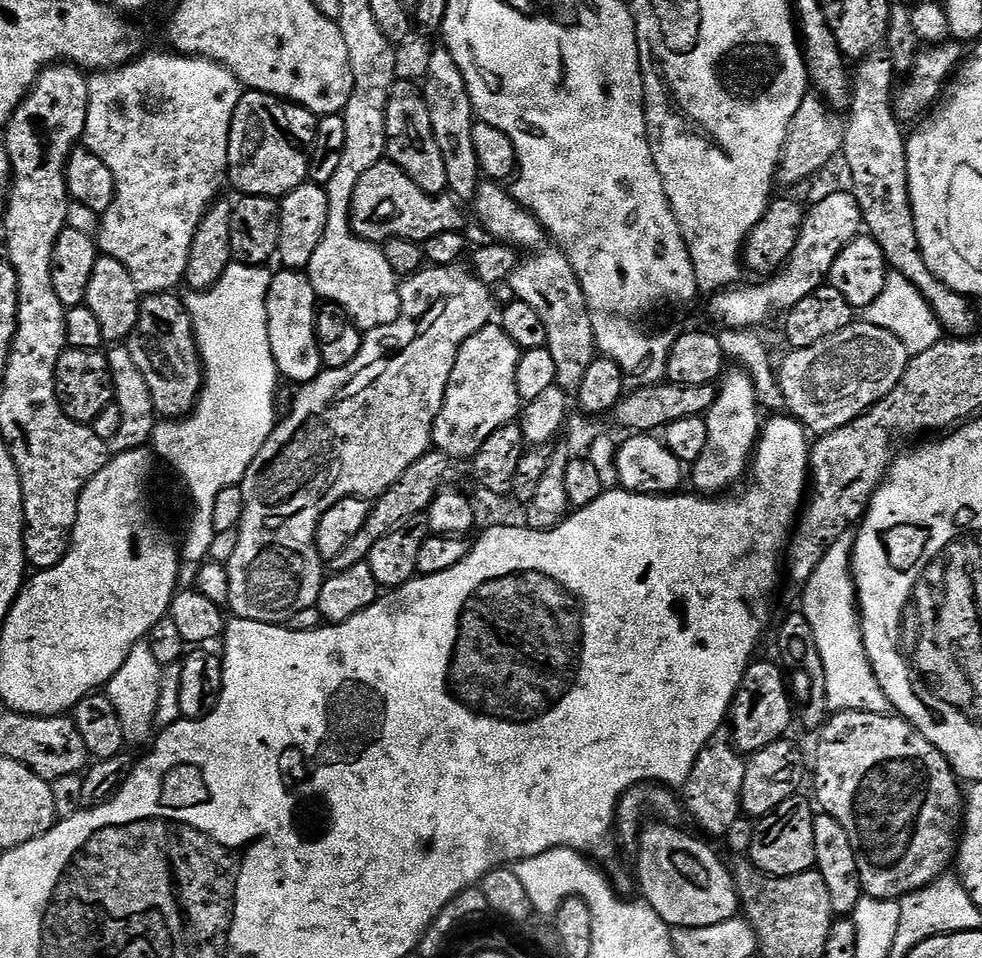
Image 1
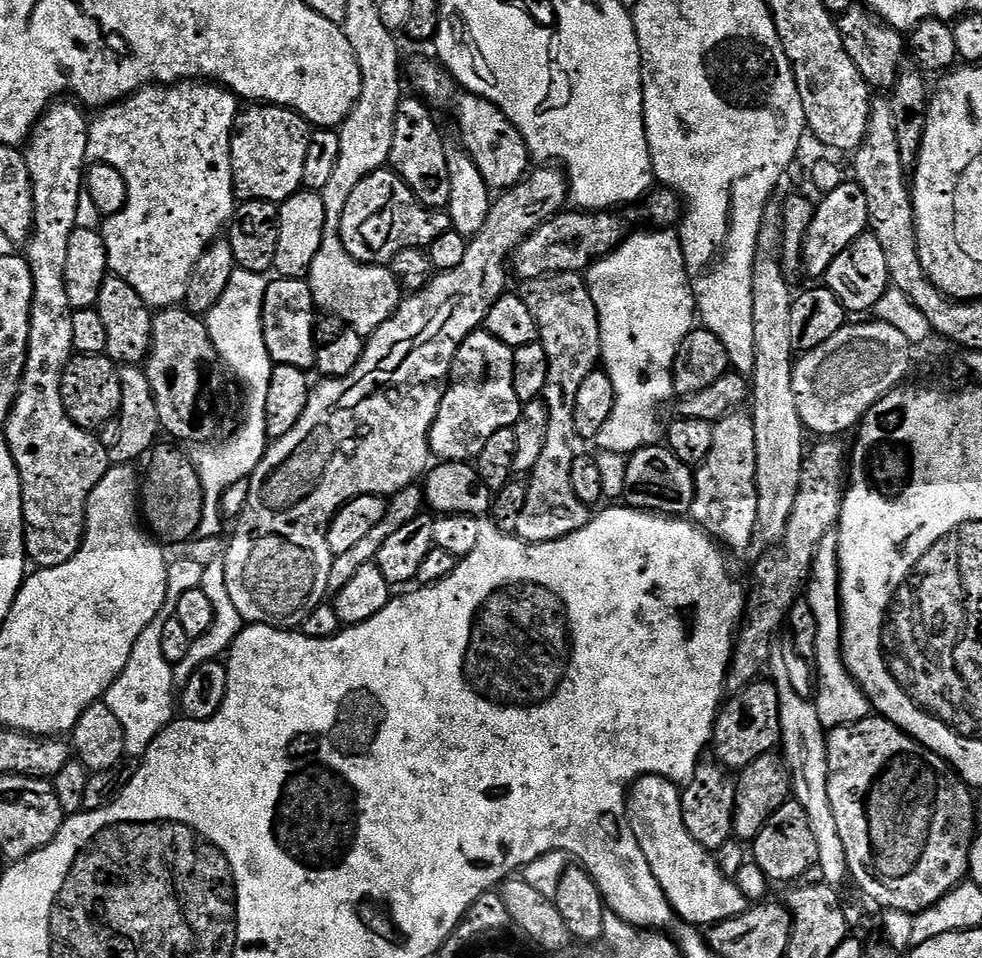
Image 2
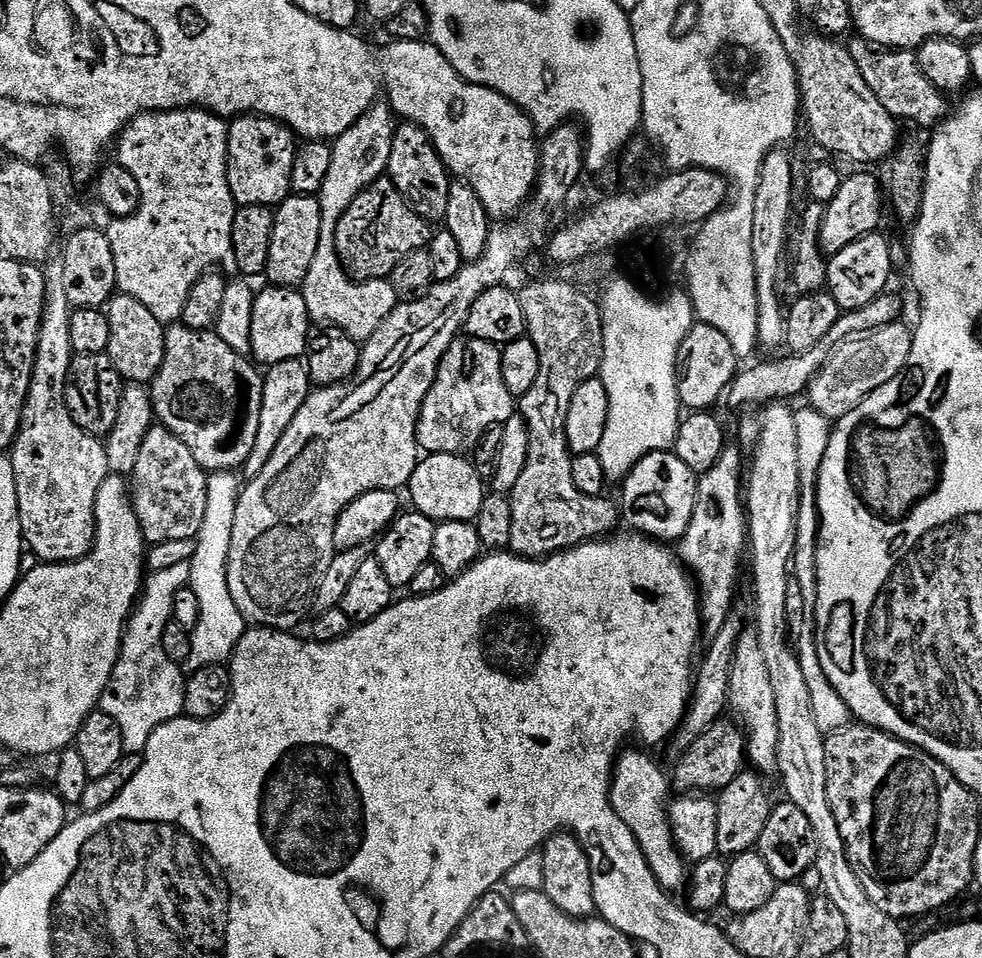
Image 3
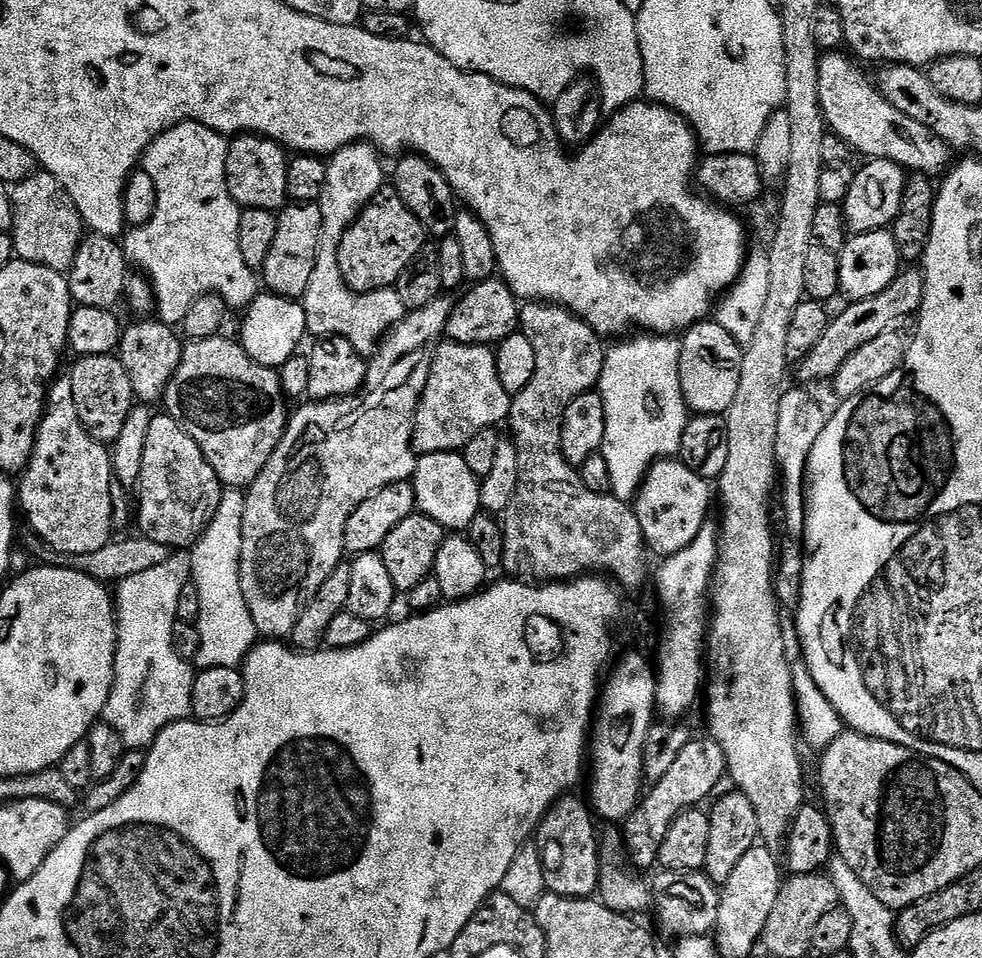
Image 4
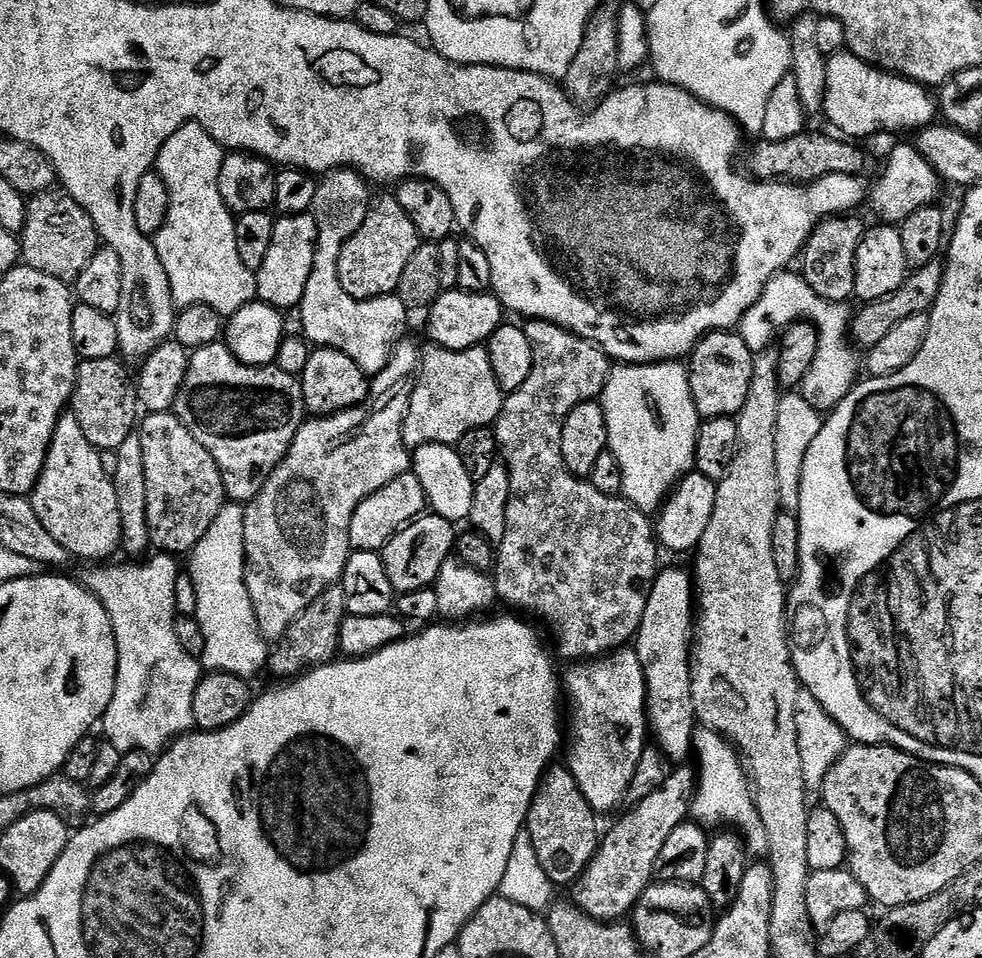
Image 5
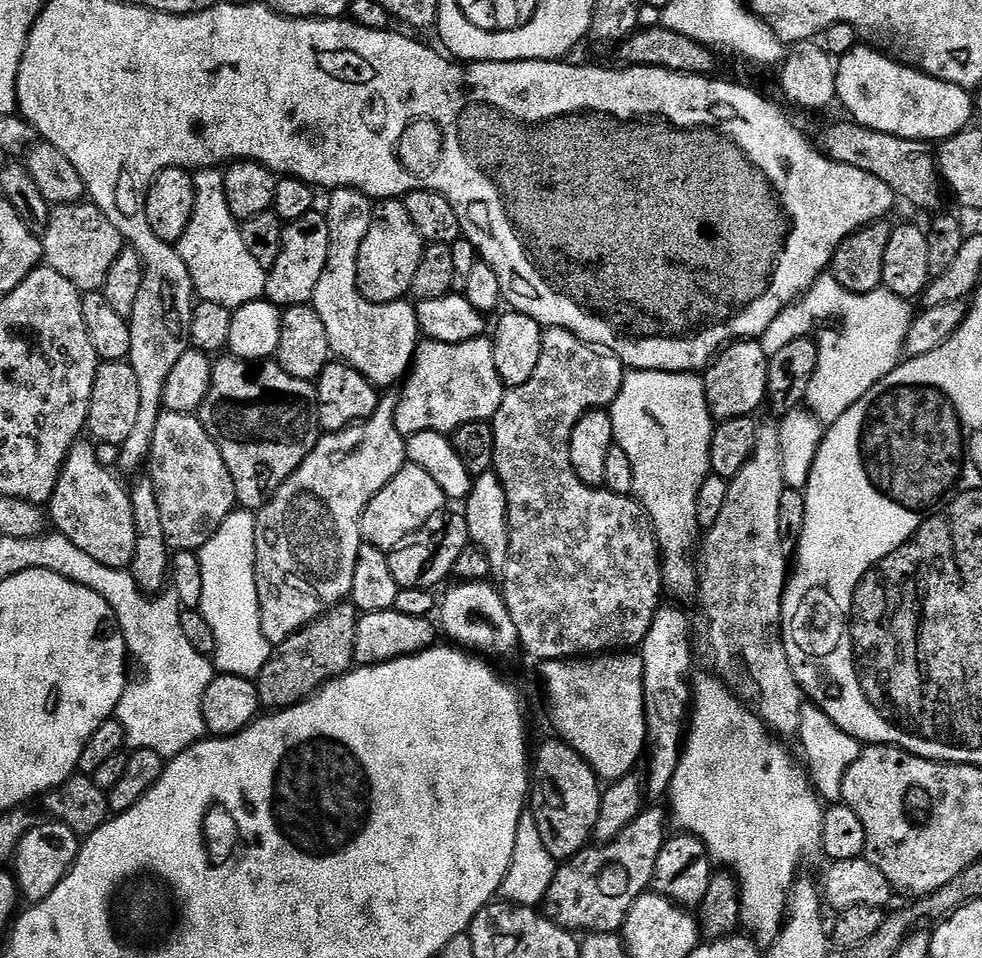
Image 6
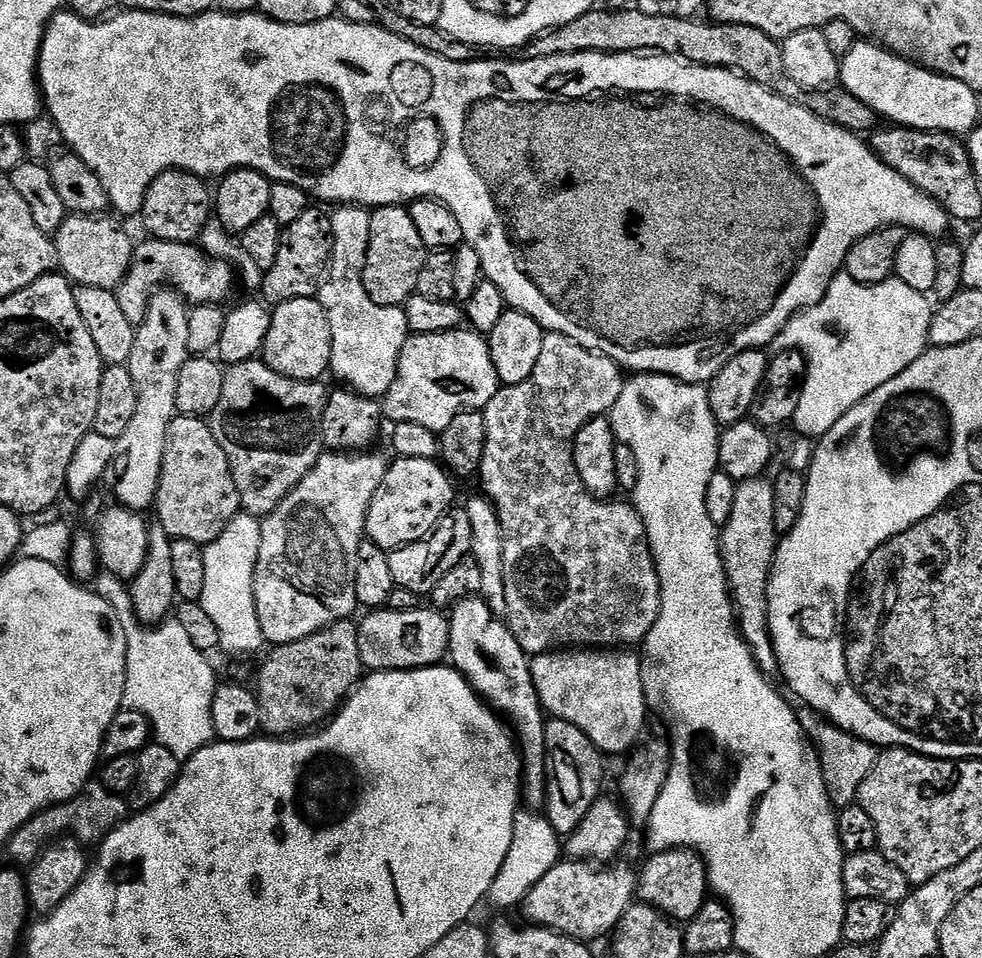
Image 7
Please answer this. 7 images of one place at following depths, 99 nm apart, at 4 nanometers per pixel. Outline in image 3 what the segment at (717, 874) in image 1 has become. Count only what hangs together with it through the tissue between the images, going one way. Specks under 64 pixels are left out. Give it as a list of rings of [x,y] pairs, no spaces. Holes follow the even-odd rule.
[[[621,751],[610,777],[608,798],[618,818],[630,826],[640,849],[648,859],[654,878],[666,890],[683,889],[690,876],[690,868],[672,837],[672,821],[668,819],[670,807],[670,776],[663,772],[644,752]]]

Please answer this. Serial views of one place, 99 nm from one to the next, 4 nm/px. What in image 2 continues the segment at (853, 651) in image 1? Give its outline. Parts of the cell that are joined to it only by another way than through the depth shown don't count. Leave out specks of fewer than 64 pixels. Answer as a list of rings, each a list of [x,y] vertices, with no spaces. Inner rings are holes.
[[[827,534],[822,538],[812,564],[812,577],[806,585],[806,599],[816,623],[816,696],[814,703],[818,718],[825,730],[862,722],[873,715],[872,703],[850,675],[840,652],[840,561],[836,558],[837,535]]]

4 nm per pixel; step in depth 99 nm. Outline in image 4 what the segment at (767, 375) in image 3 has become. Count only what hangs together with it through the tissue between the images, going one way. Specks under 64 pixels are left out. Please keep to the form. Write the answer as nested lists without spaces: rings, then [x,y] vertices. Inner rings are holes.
[[[901,271],[889,284],[889,288],[882,290],[872,298],[865,300],[853,300],[848,304],[845,312],[840,312],[828,321],[828,329],[822,338],[814,346],[810,354],[804,356],[800,361],[800,376],[805,380],[805,385],[812,386],[815,380],[831,381],[836,371],[846,362],[850,354],[868,342],[874,342],[878,334],[886,334],[897,327],[899,320],[904,320],[908,315],[919,313],[920,305],[924,303],[924,273]]]

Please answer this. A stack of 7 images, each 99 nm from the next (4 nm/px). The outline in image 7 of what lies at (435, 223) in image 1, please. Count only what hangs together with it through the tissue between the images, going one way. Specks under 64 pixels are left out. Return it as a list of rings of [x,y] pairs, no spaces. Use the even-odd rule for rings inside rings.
[[[391,204],[375,209],[370,218],[370,246],[362,269],[366,294],[378,302],[378,306],[398,308],[407,305],[416,296],[418,273],[425,255],[424,243],[407,207]]]

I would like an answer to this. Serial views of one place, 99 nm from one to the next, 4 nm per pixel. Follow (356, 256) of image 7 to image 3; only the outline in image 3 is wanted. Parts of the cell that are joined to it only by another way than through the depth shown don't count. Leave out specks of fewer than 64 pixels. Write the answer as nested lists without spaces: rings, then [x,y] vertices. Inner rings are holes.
[[[373,103],[372,108],[366,110],[366,114],[362,114],[362,118],[350,126],[350,130],[346,130],[346,134],[331,141],[330,171],[318,194],[322,206],[322,238],[318,238],[318,251],[314,254],[310,274],[306,274],[302,285],[309,317],[315,323],[317,320],[317,325],[342,330],[357,342],[369,340],[378,326],[382,326],[382,322],[386,322],[388,315],[395,310],[398,301],[394,286],[387,279],[357,282],[345,272],[336,253],[336,227],[342,214],[350,210],[350,202],[354,202],[362,190],[387,173],[392,135],[397,129],[392,120],[394,113],[387,103]]]

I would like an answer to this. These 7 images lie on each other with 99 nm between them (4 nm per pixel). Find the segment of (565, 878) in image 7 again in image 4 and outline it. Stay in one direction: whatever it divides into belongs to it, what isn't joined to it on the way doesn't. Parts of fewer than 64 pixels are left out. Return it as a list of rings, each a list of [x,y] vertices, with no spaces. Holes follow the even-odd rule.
[[[694,738],[690,742],[686,742],[686,746],[682,746],[682,754],[678,754],[678,759],[675,760],[670,771],[659,782],[651,785],[643,793],[639,808],[627,820],[623,821],[622,835],[628,850],[628,859],[633,869],[644,870],[640,868],[653,867],[655,869],[657,867],[660,851],[662,850],[662,842],[666,839],[666,833],[670,831],[670,826],[674,826],[674,818],[678,818],[690,808],[703,805],[703,800],[723,780],[726,780],[727,770],[726,754],[723,753],[722,746],[716,740],[711,738],[705,738],[705,740]]]

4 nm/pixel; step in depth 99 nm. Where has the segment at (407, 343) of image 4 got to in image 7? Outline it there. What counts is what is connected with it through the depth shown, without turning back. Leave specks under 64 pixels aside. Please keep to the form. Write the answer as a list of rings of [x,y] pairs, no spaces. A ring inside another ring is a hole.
[[[325,451],[319,462],[306,474],[304,481],[271,514],[263,517],[254,594],[258,626],[262,626],[262,634],[269,645],[298,642],[330,626],[335,620],[349,619],[352,612],[357,611],[357,590],[352,590],[352,580],[357,580],[358,550],[365,537],[369,504],[389,465],[389,461],[380,456],[360,455],[364,454]]]

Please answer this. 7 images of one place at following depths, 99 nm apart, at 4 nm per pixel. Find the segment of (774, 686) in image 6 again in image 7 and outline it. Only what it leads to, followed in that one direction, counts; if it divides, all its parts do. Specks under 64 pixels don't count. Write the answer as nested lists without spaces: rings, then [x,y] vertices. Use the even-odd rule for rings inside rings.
[[[772,480],[743,481],[736,489],[734,510],[720,532],[720,557],[724,559],[724,573],[728,575],[728,591],[736,606],[740,635],[752,649],[756,665],[765,674],[775,673],[778,668],[772,634],[768,631],[768,579],[772,577],[777,543]]]

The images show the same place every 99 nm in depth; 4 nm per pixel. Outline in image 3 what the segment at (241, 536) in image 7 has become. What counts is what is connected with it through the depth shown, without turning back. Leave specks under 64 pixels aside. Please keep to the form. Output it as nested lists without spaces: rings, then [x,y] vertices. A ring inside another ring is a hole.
[[[214,472],[208,478],[208,505],[202,530],[196,540],[196,553],[190,561],[192,565],[192,588],[198,596],[198,622],[192,629],[192,649],[186,668],[189,673],[206,667],[227,665],[236,653],[238,642],[244,637],[246,621],[234,606],[228,581],[228,559],[230,558],[230,538],[234,534],[234,514],[240,501],[242,480],[236,472]]]

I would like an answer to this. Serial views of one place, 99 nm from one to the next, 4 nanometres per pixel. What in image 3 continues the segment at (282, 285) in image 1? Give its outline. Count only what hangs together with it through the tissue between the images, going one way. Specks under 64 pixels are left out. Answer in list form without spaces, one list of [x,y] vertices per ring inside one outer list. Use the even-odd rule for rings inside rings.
[[[264,286],[256,292],[254,318],[250,318],[251,359],[260,366],[271,366],[287,359],[298,359],[308,351],[310,317],[303,291],[295,288]]]

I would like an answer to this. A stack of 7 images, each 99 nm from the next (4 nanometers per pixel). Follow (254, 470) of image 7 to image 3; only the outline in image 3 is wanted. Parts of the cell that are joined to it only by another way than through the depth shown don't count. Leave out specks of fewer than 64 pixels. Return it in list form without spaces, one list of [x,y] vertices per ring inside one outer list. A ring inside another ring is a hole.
[[[179,322],[171,325],[166,331],[166,354],[164,355],[164,361],[150,385],[152,405],[156,411],[157,421],[163,427],[171,430],[182,442],[186,442],[186,446],[190,446],[190,454],[194,454],[194,459],[198,462],[198,466],[202,466],[205,472],[209,474],[214,472],[236,472],[243,469],[245,462],[250,458],[250,454],[254,450],[255,438],[258,436],[259,418],[261,417],[263,404],[263,388],[264,376],[261,369],[245,353],[230,350],[230,346],[226,346],[226,342],[222,342],[222,338],[215,330],[199,332],[198,330],[190,330]]]

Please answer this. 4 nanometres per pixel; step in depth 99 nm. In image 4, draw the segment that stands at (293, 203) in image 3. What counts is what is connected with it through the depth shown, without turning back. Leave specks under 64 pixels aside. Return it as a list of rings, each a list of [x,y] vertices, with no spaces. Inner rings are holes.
[[[292,202],[277,215],[276,221],[278,234],[270,246],[270,255],[266,257],[262,269],[262,284],[273,296],[299,301],[306,294],[306,286],[310,286],[310,277],[314,275],[322,238],[322,210],[319,203]]]

